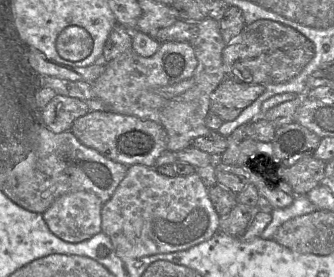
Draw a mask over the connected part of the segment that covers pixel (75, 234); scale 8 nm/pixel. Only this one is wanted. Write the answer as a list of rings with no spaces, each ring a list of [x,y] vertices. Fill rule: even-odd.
[[[76,191],[59,197],[42,216],[50,231],[58,238],[79,243],[102,232],[102,206],[96,194]]]

